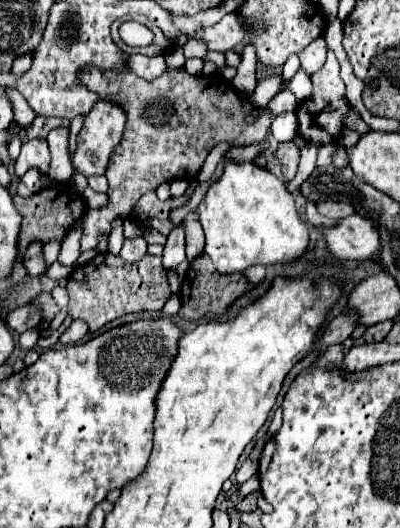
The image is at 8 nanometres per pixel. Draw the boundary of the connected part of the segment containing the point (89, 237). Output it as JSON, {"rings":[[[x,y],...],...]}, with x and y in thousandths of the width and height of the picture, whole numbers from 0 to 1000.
{"rings":[[[228,131],[203,146],[228,172],[248,176],[248,184],[278,184],[278,191],[303,199],[318,214],[318,244],[308,248],[288,290],[278,290],[268,320],[273,384],[213,403],[203,475],[238,472],[253,449],[273,449],[283,415],[318,415],[343,377],[368,362],[388,362],[403,347],[433,339],[488,339],[513,297],[543,271],[583,271],[578,278],[653,275],[668,259],[678,225],[688,222],[673,203],[673,214],[658,214],[633,237],[618,237],[613,218],[628,199],[603,188],[573,157],[538,146],[473,142],[463,131],[418,134],[388,153],[363,153],[323,131],[308,138],[248,138]]]}

